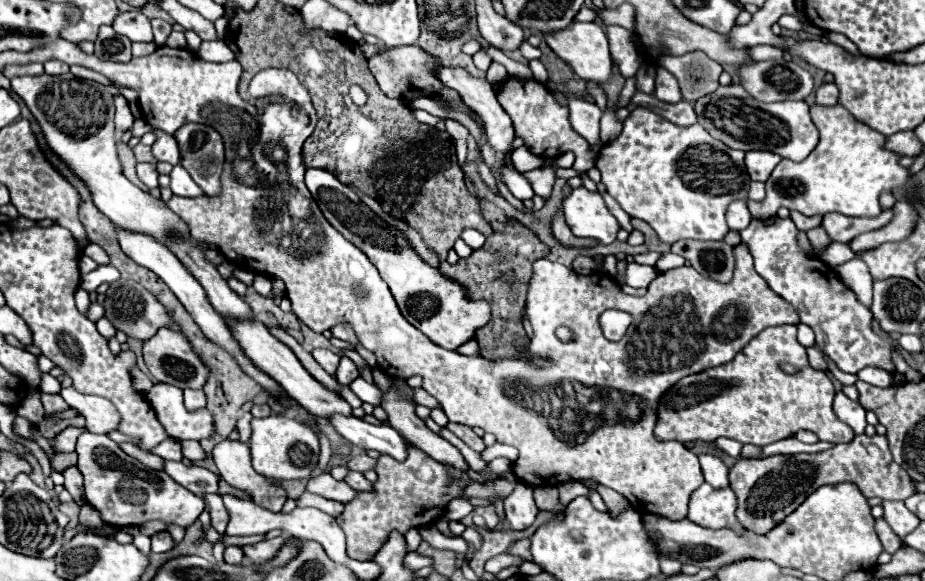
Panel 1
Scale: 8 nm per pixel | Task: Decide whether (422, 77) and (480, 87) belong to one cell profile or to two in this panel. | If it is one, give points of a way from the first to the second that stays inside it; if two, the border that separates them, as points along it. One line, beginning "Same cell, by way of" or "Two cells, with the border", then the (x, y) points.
Two cells, with the border (444, 64), (435, 69), (436, 78), (444, 86), (455, 90), (469, 110)

